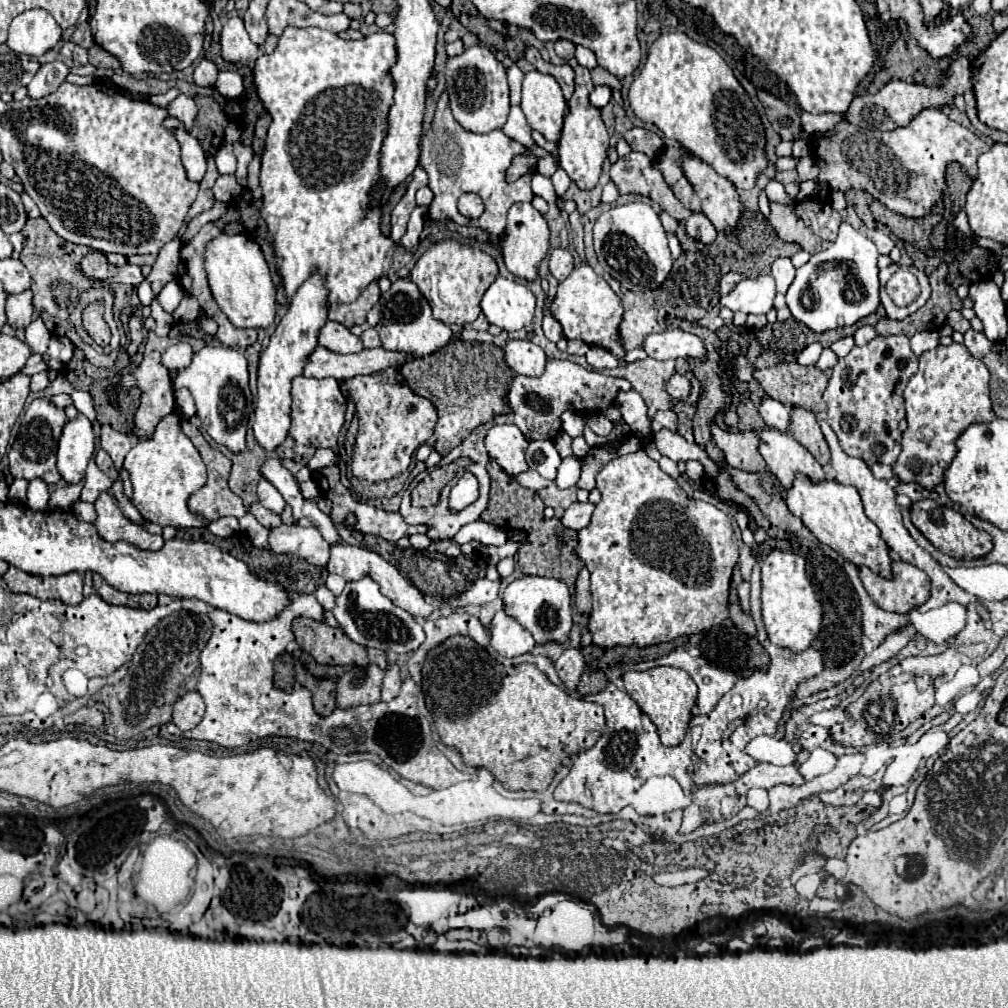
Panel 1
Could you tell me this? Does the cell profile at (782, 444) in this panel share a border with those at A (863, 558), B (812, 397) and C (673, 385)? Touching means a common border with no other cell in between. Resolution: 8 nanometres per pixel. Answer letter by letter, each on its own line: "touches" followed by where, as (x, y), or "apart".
A: touches (807, 477)
B: apart
C: apart

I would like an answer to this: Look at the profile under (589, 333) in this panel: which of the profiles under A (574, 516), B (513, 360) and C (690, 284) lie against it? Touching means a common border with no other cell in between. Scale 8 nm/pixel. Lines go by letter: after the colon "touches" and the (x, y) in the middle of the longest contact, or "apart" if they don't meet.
A: apart
B: apart
C: touches (619, 324)

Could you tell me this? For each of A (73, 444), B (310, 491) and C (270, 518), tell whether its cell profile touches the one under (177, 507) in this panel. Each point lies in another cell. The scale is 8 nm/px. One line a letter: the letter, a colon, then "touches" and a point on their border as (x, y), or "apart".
A: apart
B: apart
C: apart

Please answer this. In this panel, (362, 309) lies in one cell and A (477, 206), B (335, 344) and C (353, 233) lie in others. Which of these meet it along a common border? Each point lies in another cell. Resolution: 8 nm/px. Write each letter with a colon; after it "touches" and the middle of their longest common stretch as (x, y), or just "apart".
A: apart
B: touches (339, 323)
C: touches (356, 297)

